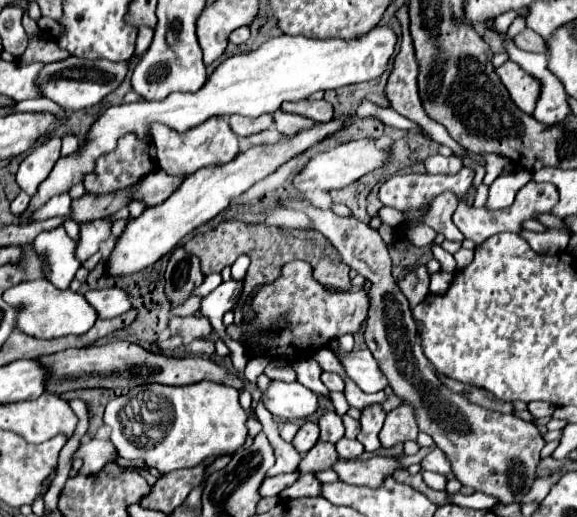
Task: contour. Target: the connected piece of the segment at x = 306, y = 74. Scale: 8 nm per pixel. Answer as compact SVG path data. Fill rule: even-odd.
M373 28L357 40L309 40L305 36L277 36L259 46L259 50L233 54L225 58L207 82L195 94L175 92L163 100L155 102L133 102L109 106L91 126L85 144L73 154L61 156L51 172L51 176L41 182L37 194L33 194L29 208L19 216L21 224L31 224L31 216L37 206L43 206L49 198L57 194L67 194L73 188L73 180L83 182L83 174L91 174L97 158L115 150L117 140L123 134L139 134L139 138L151 138L151 124L171 126L177 132L187 132L211 116L231 116L243 114L257 118L265 112L275 112L283 102L299 102L317 90L331 90L355 82L367 82L385 72L387 60L395 48L395 34L389 28Z

